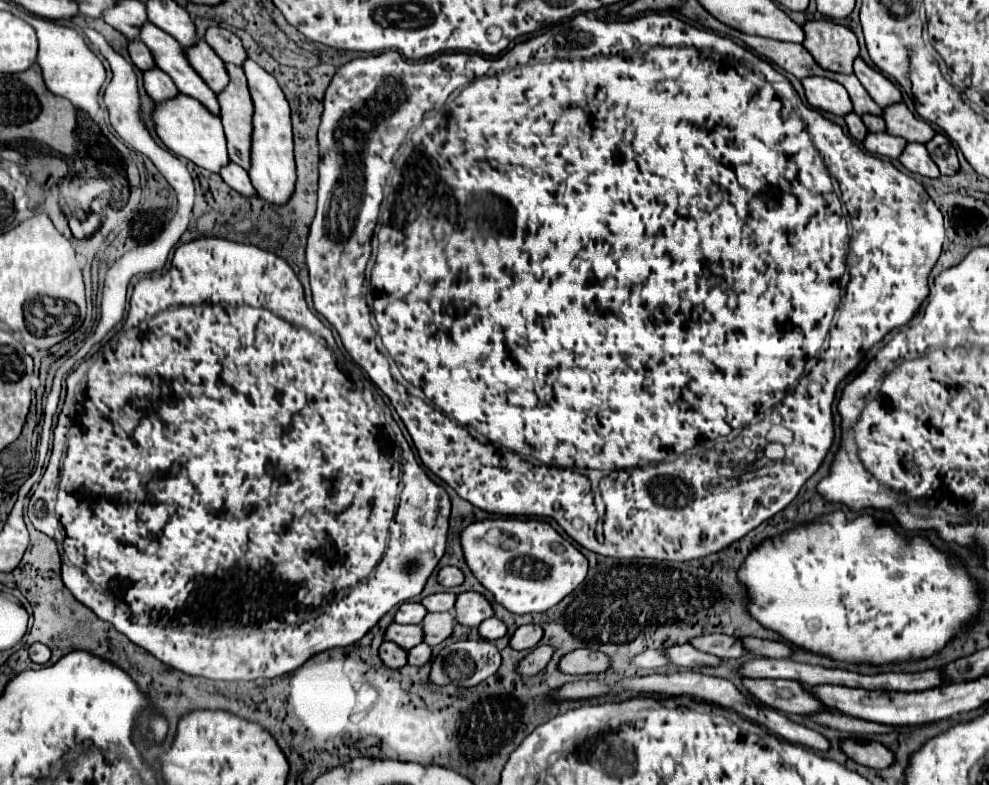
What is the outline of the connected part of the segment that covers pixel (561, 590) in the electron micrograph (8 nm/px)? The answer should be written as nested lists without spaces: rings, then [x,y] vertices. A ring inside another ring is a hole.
[[[498,517],[472,523],[462,531],[462,549],[466,563],[478,581],[494,593],[500,605],[516,615],[548,611],[574,591],[588,571],[586,557],[572,547],[568,539],[556,533],[550,523],[540,519]],[[490,529],[500,529],[518,539],[500,539],[500,545],[492,545],[486,541]]]

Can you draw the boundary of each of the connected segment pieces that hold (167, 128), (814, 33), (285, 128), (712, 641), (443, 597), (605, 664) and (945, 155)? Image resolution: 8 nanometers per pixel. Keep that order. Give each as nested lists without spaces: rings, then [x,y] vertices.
[[[180,93],[176,99],[170,99],[166,103],[156,103],[154,123],[156,123],[156,133],[162,139],[162,143],[172,153],[186,157],[188,161],[196,163],[198,167],[208,169],[212,173],[220,173],[220,169],[230,163],[228,153],[226,153],[226,139],[224,139],[224,129],[222,129],[220,117],[212,115],[196,99]]]
[[[822,19],[808,21],[804,33],[806,41],[802,45],[812,53],[822,69],[844,75],[852,73],[852,63],[860,55],[860,47],[856,35],[848,27]]]
[[[254,61],[244,63],[244,73],[248,77],[248,87],[254,101],[254,133],[252,133],[252,169],[250,179],[258,195],[274,205],[284,205],[290,201],[296,187],[296,165],[292,151],[292,125],[290,107],[278,85],[278,81],[266,73]]]
[[[702,635],[702,637],[690,639],[690,643],[704,653],[712,653],[712,655],[726,657],[726,659],[730,659],[730,657],[738,659],[746,653],[742,639],[730,637],[730,635]]]
[[[434,593],[434,595],[428,595],[422,599],[424,607],[428,611],[452,611],[454,609],[454,603],[456,603],[456,595],[454,593]]]
[[[576,649],[562,657],[560,671],[572,675],[588,675],[588,673],[604,673],[612,665],[612,659],[602,651]]]
[[[936,135],[932,141],[928,141],[926,149],[934,159],[934,163],[940,167],[942,175],[956,175],[960,171],[956,149],[944,135]]]

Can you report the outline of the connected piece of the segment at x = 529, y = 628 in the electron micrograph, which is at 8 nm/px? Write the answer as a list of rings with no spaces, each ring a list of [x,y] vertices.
[[[522,625],[516,629],[516,633],[510,639],[510,645],[514,649],[534,649],[542,639],[542,627],[538,625]]]

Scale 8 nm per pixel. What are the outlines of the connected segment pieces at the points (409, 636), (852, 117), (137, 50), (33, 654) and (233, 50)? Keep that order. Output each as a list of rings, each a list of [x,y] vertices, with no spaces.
[[[392,623],[388,627],[384,639],[386,641],[394,641],[394,643],[398,643],[404,649],[412,649],[418,643],[422,643],[424,631],[422,631],[420,625],[398,625],[398,623]]]
[[[848,113],[848,115],[844,117],[844,121],[846,121],[848,131],[850,131],[850,135],[852,135],[854,139],[862,141],[862,139],[868,135],[868,131],[866,131],[866,127],[864,127],[862,119],[860,119],[856,113]]]
[[[142,41],[130,43],[128,51],[130,51],[130,57],[132,57],[132,63],[134,63],[140,71],[148,71],[148,69],[154,69],[154,67],[156,67],[150,49],[148,49]]]
[[[42,643],[30,645],[30,647],[28,647],[28,653],[30,653],[30,659],[32,659],[34,663],[38,663],[38,665],[48,663],[48,659],[50,659],[50,649],[48,649],[46,645],[42,645]]]
[[[210,27],[206,31],[206,43],[216,51],[216,55],[224,61],[224,63],[234,63],[238,67],[242,67],[242,63],[248,59],[242,41],[228,29],[222,27]]]

